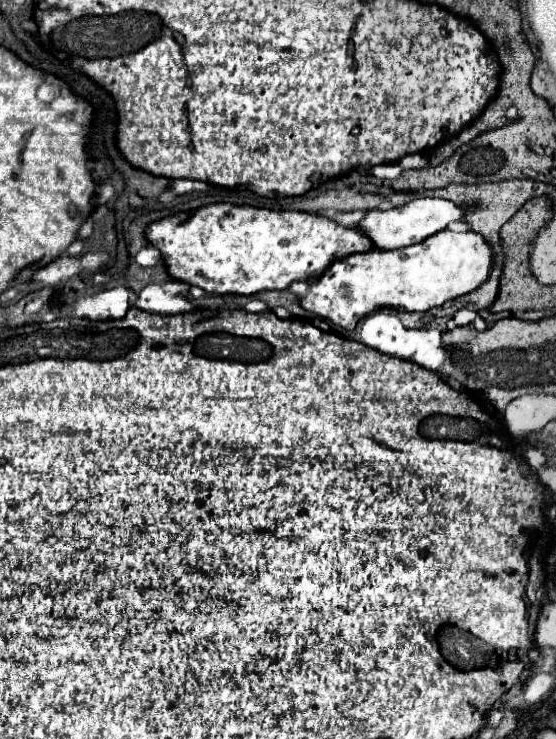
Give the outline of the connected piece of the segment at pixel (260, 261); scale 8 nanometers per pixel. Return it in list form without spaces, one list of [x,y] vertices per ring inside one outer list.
[[[213,203],[189,213],[177,213],[153,221],[147,225],[143,235],[151,247],[159,249],[171,279],[189,283],[215,295],[255,295],[265,289],[287,289],[293,281],[307,281],[321,275],[333,261],[373,249],[373,243],[367,239],[367,235],[359,233],[359,229],[341,227],[327,217],[303,211],[257,209],[249,205],[235,207],[229,203]]]

